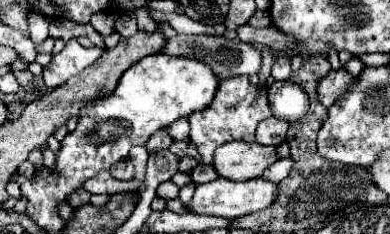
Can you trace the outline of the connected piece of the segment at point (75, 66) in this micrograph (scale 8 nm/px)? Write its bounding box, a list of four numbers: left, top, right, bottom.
[43,40,103,88]

